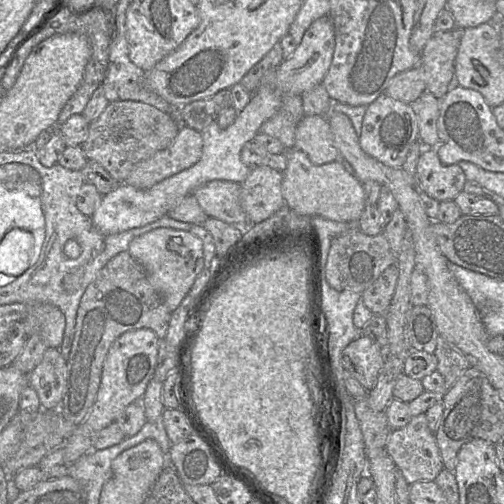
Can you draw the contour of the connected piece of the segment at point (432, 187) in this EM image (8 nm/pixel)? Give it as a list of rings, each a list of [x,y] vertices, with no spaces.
[[[427,148],[423,150],[418,159],[414,180],[418,190],[422,190],[431,198],[442,202],[453,200],[463,191],[466,177],[457,163],[446,165],[440,161],[435,148]]]

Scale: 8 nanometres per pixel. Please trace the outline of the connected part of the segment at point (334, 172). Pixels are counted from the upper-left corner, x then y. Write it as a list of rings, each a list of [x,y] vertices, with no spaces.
[[[289,149],[287,166],[282,172],[281,190],[284,201],[296,212],[334,221],[357,223],[360,219],[365,208],[364,184],[346,168],[341,159],[315,165],[304,152]]]

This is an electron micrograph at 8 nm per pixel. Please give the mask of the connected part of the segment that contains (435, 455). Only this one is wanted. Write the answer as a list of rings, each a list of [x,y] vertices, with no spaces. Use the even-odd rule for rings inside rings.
[[[425,414],[412,416],[404,427],[392,430],[384,449],[408,485],[419,481],[433,481],[444,468],[434,433],[428,428]]]

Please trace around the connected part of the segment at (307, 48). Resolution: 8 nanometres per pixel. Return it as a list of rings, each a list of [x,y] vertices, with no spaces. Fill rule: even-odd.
[[[329,15],[315,20],[306,30],[301,43],[298,45],[292,56],[284,60],[275,70],[268,72],[261,80],[258,88],[252,93],[249,103],[236,115],[235,120],[226,128],[220,128],[214,121],[202,132],[203,149],[201,158],[191,167],[168,177],[148,189],[137,189],[125,183],[112,192],[102,196],[101,202],[91,216],[93,225],[105,236],[116,234],[129,229],[141,227],[152,223],[167,215],[187,196],[192,195],[195,189],[212,180],[225,180],[230,182],[242,183],[248,176],[251,167],[244,164],[240,153],[243,146],[259,133],[261,125],[271,118],[279,110],[285,95],[298,95],[311,90],[315,86],[322,84],[332,62],[335,50],[334,26]]]

